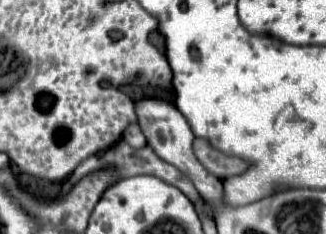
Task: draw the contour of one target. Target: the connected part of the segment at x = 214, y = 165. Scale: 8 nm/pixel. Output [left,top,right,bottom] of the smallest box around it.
[193,138,247,180]

